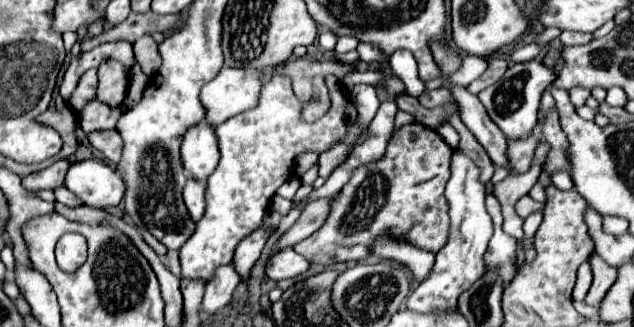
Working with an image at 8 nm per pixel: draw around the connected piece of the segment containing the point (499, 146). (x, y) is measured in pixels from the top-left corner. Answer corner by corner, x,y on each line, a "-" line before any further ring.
451,86
451,90
453,90
453,98
455,98
455,102
461,110
463,124
477,138
477,142
485,148
489,158
495,164
507,168
507,158
505,158
507,140
501,134
501,130
497,128
497,124
491,122
491,118
487,116
483,104
479,102
479,98
469,94
463,86

